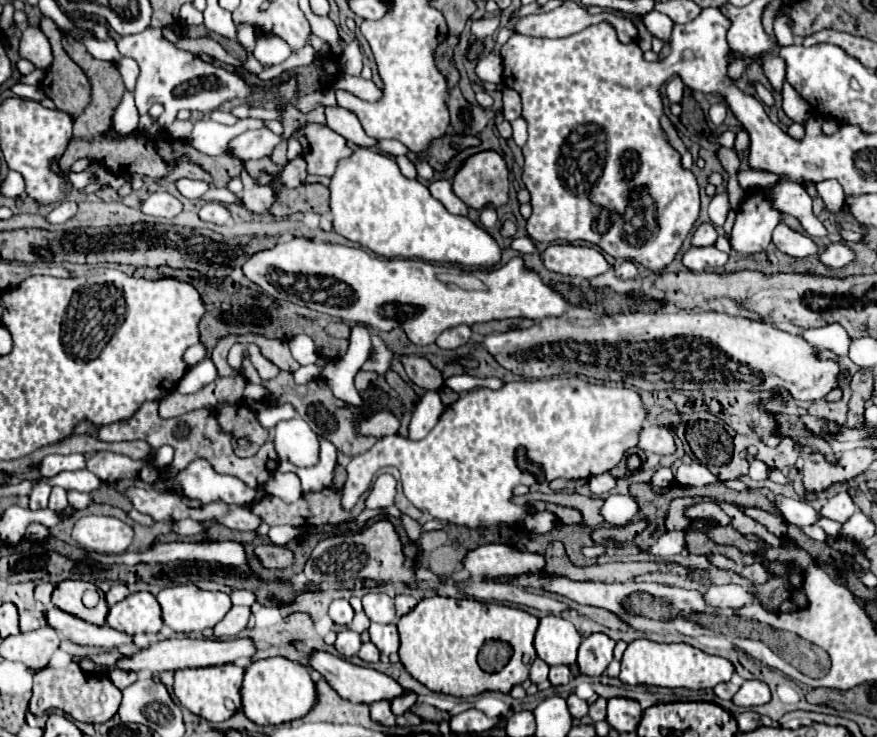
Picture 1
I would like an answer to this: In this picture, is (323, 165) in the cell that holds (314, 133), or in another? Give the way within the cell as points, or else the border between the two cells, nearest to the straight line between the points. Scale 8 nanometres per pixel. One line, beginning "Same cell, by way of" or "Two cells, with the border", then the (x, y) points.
Same cell, by way of (326, 149)

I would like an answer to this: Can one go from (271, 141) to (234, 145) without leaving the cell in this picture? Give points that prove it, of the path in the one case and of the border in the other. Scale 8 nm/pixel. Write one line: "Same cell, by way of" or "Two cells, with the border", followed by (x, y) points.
Same cell, by way of (252, 149)

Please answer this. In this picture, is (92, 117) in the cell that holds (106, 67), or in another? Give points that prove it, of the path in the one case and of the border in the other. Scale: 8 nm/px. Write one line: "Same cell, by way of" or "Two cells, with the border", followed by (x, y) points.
Same cell, by way of (102, 94)

